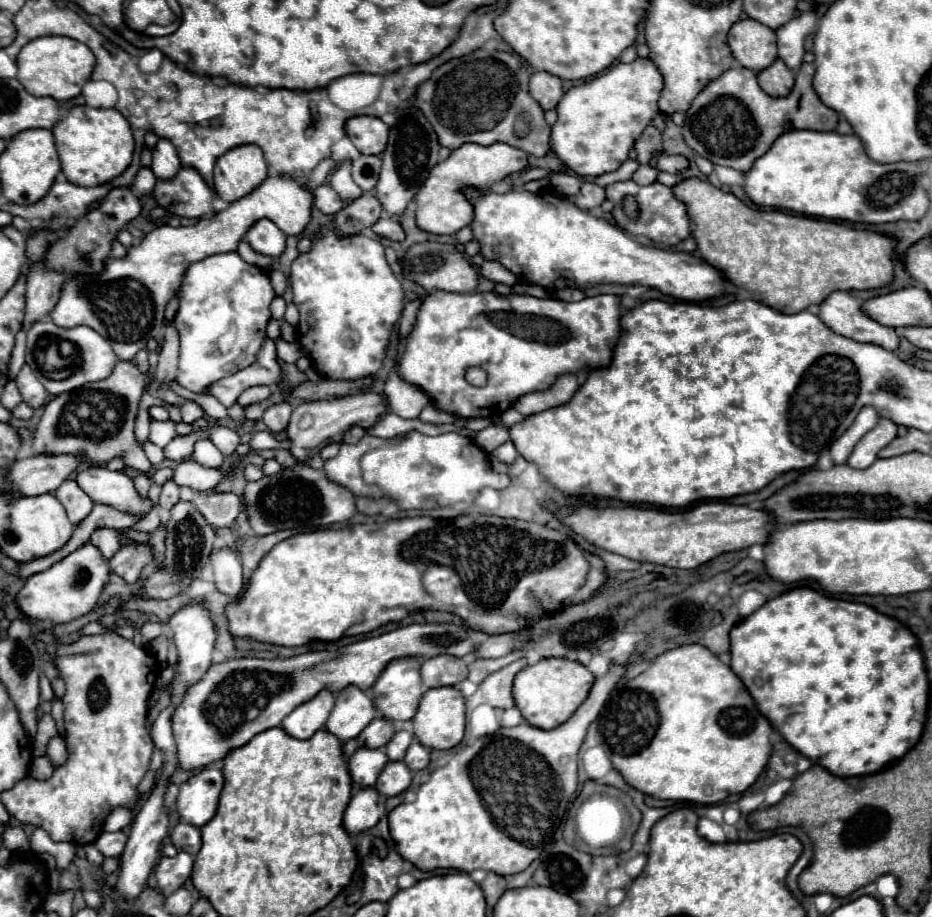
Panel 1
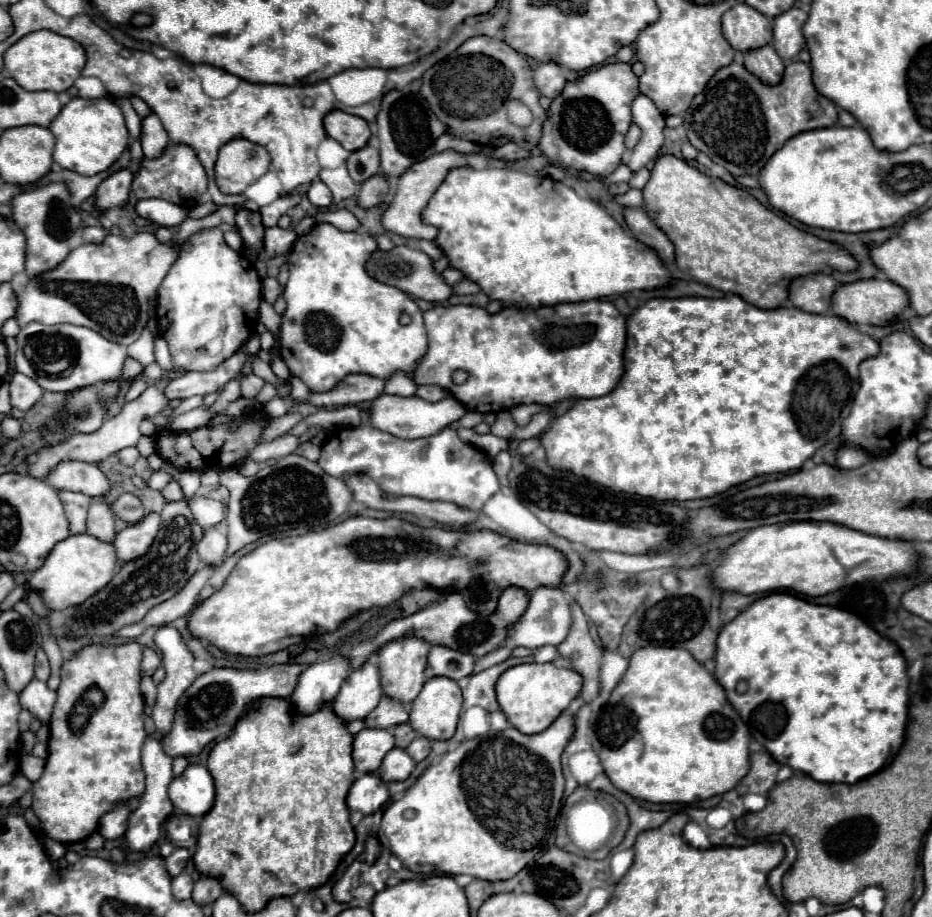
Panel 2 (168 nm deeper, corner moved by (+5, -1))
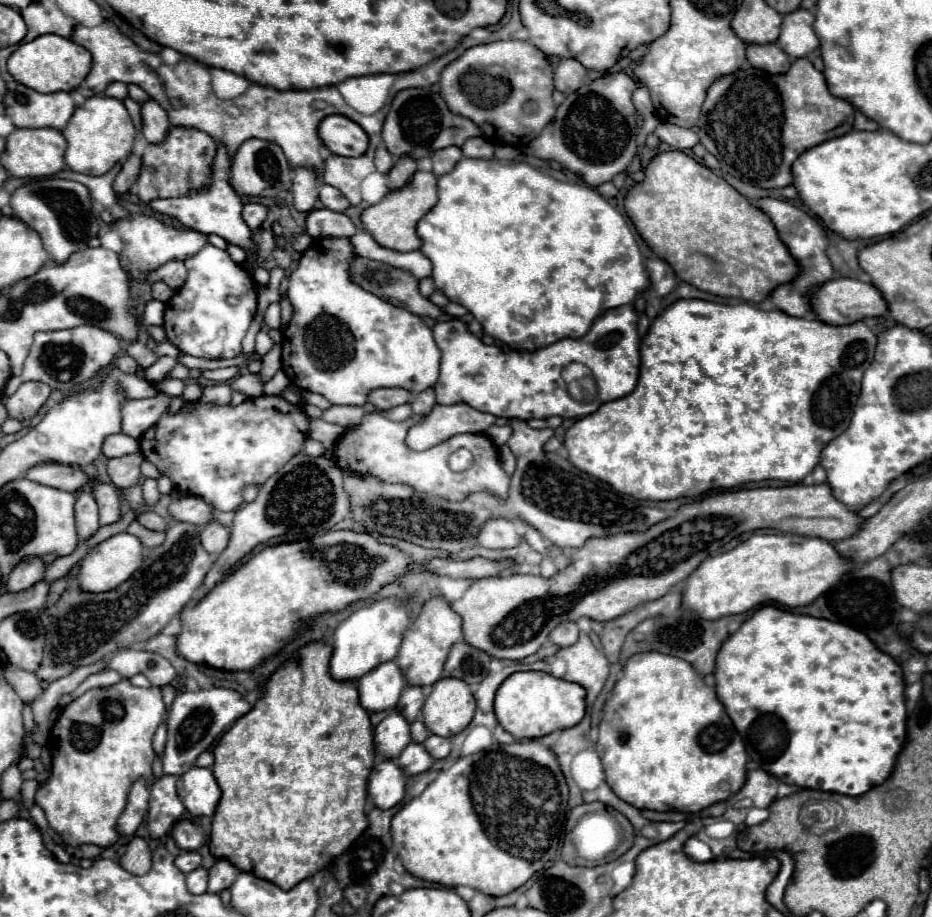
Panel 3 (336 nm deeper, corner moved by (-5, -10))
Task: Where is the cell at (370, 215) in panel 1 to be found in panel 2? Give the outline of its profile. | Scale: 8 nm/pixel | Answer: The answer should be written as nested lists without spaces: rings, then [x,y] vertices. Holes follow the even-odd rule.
[[[375,174],[363,182],[357,202],[363,208],[371,208],[371,206],[377,206],[379,202],[383,202],[387,192],[389,192],[389,178],[385,174]]]

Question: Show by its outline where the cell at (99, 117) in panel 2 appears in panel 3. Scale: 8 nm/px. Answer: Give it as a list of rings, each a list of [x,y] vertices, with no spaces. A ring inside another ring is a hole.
[[[93,95],[85,99],[85,103],[75,109],[73,117],[69,119],[67,127],[61,133],[67,139],[65,151],[67,167],[73,171],[83,171],[85,175],[107,173],[115,163],[131,155],[135,139],[135,127],[125,105],[119,99],[111,99],[105,95]]]

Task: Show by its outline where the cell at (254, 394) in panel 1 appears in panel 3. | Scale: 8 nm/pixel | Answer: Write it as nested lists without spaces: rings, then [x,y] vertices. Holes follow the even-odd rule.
[[[279,369],[277,375],[269,383],[263,385],[263,395],[279,395],[287,385],[289,385],[289,379],[287,379],[285,371]]]

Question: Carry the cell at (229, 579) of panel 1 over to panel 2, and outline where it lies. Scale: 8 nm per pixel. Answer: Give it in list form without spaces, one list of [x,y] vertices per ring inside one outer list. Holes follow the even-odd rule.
[[[221,528],[205,530],[203,538],[197,542],[197,552],[205,564],[221,564],[227,550],[227,536]]]

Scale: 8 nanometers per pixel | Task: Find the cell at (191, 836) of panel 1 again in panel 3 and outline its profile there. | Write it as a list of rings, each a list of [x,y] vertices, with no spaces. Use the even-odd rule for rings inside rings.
[[[179,819],[173,827],[173,839],[177,847],[185,851],[197,851],[205,843],[205,833],[201,825],[193,819]]]

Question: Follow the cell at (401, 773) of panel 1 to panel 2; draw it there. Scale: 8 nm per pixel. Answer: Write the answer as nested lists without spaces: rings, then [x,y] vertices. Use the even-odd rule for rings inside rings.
[[[393,748],[385,754],[379,766],[379,774],[381,778],[385,778],[385,782],[397,782],[397,780],[405,780],[413,768],[415,768],[415,760],[407,754],[407,750]]]

